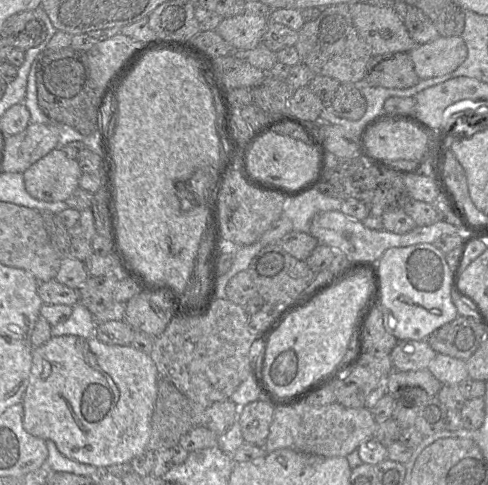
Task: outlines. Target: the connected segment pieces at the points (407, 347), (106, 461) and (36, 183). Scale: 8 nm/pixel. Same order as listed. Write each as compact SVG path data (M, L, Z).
M397 340L389 354L392 369L411 371L427 369L437 353L425 340Z
M75 335L51 337L45 344L33 349L29 384L22 400L24 408L23 427L35 437L52 440L59 452L71 460L89 464L98 469L105 469L115 464L130 463L133 458L141 455L147 449L151 434L152 415L158 396L158 379L159 373L150 355L135 349L131 345L108 345L97 339L95 335L93 337Z
M55 148L50 151L23 173L26 191L33 198L43 202L66 201L79 187L81 175L82 171L78 161L69 158L62 148Z

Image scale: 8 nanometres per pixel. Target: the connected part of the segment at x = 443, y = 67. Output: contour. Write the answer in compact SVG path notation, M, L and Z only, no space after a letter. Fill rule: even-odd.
M438 36L425 44L416 44L408 53L419 79L428 79L456 70L467 57L467 46L461 36Z

